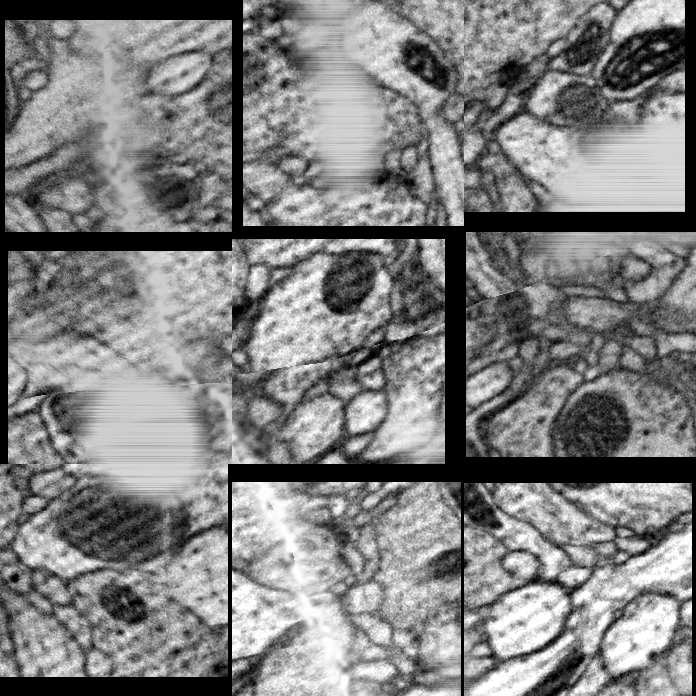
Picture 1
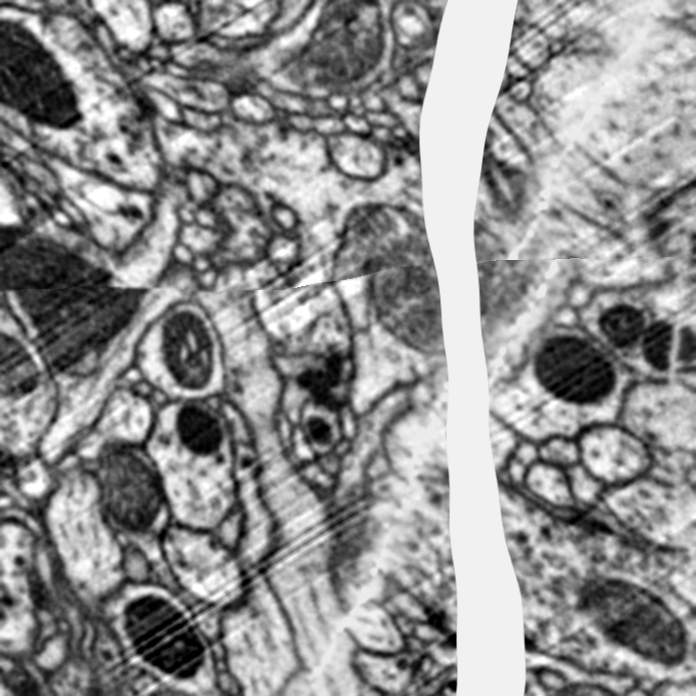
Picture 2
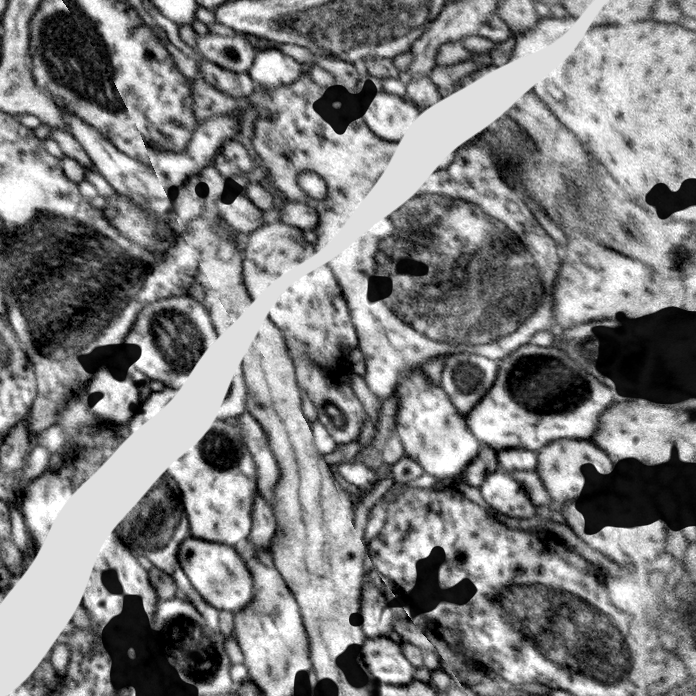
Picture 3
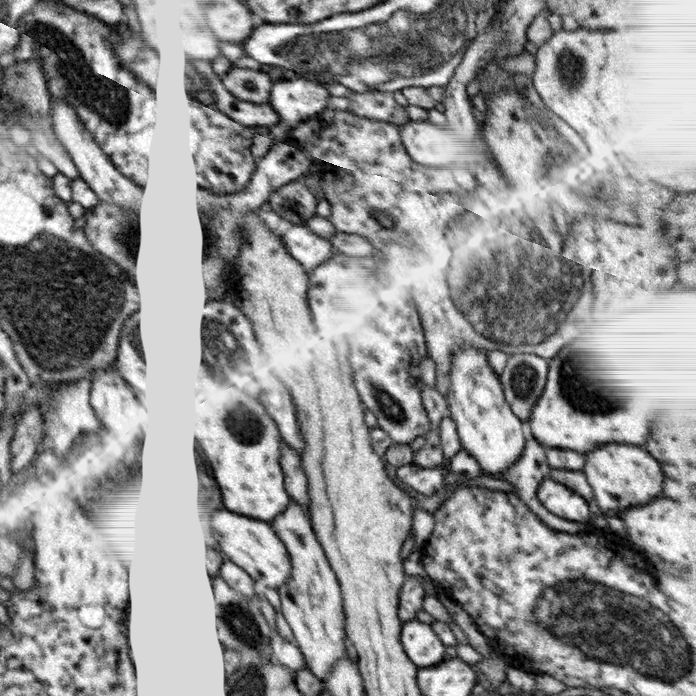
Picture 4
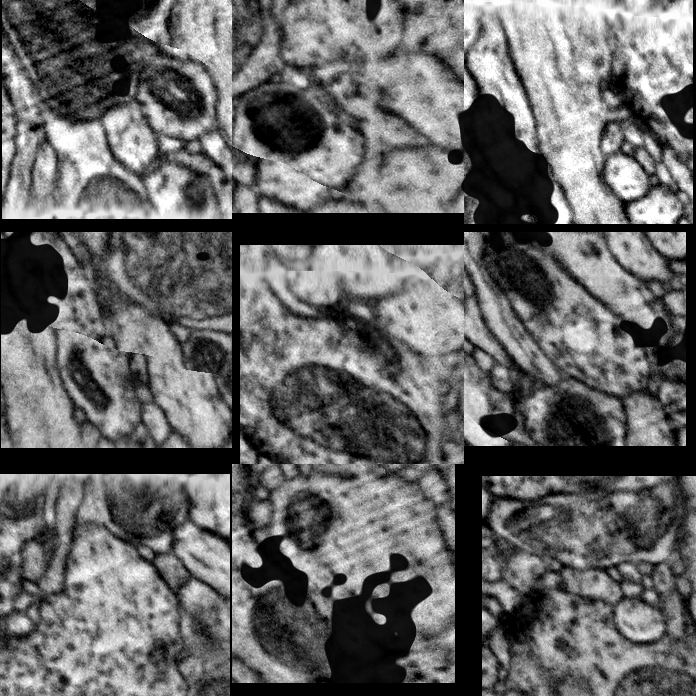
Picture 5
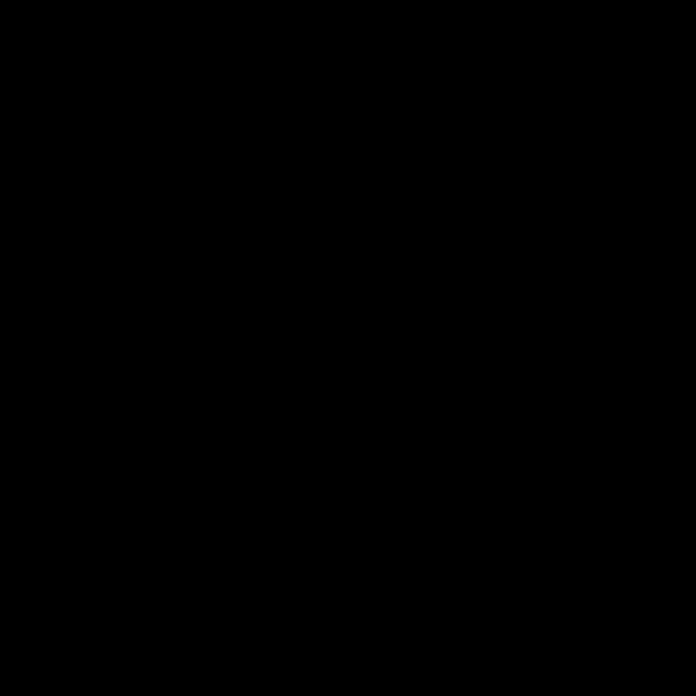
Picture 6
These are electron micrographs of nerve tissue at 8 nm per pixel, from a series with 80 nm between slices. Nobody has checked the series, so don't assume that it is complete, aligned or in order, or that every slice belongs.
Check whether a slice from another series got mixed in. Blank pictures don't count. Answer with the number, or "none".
1

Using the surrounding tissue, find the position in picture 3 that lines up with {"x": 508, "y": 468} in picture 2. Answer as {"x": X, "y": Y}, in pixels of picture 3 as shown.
{"x": 465, "y": 480}

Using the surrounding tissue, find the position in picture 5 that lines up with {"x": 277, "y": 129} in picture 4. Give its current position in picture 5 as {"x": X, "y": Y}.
{"x": 503, "y": 602}

